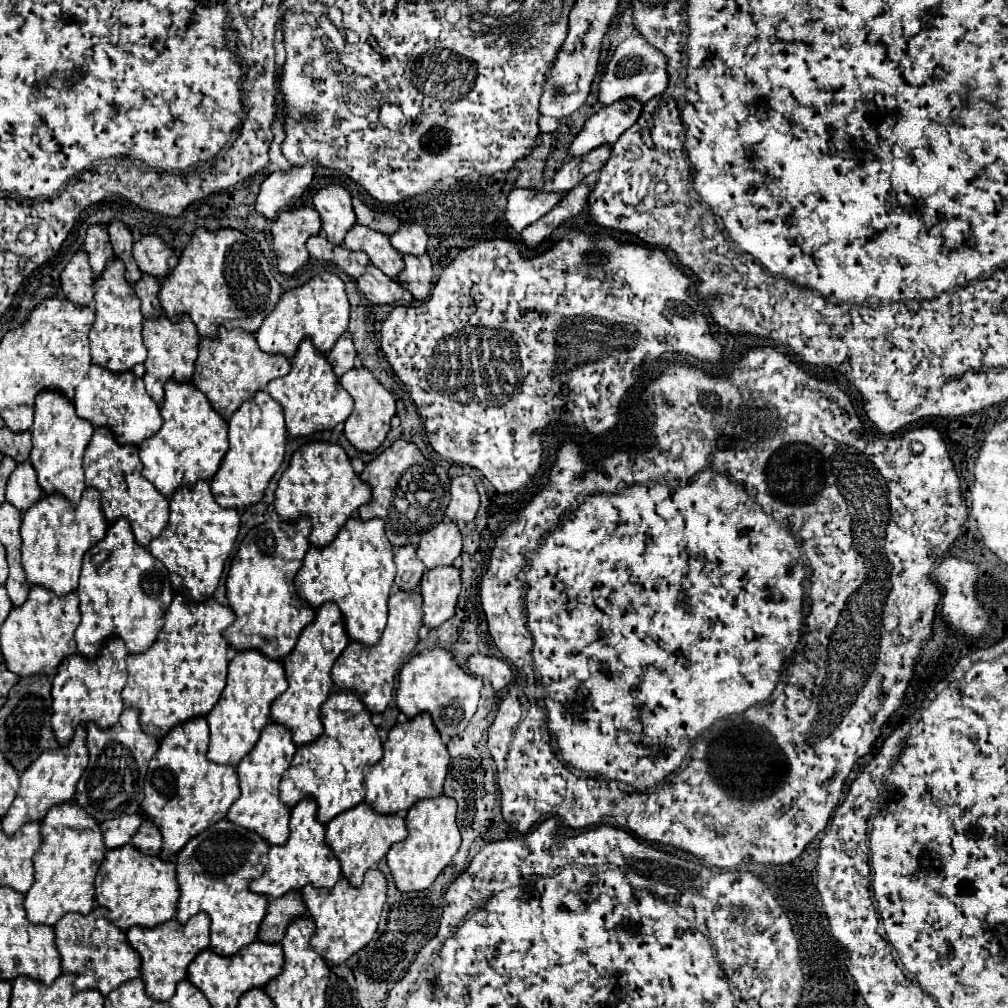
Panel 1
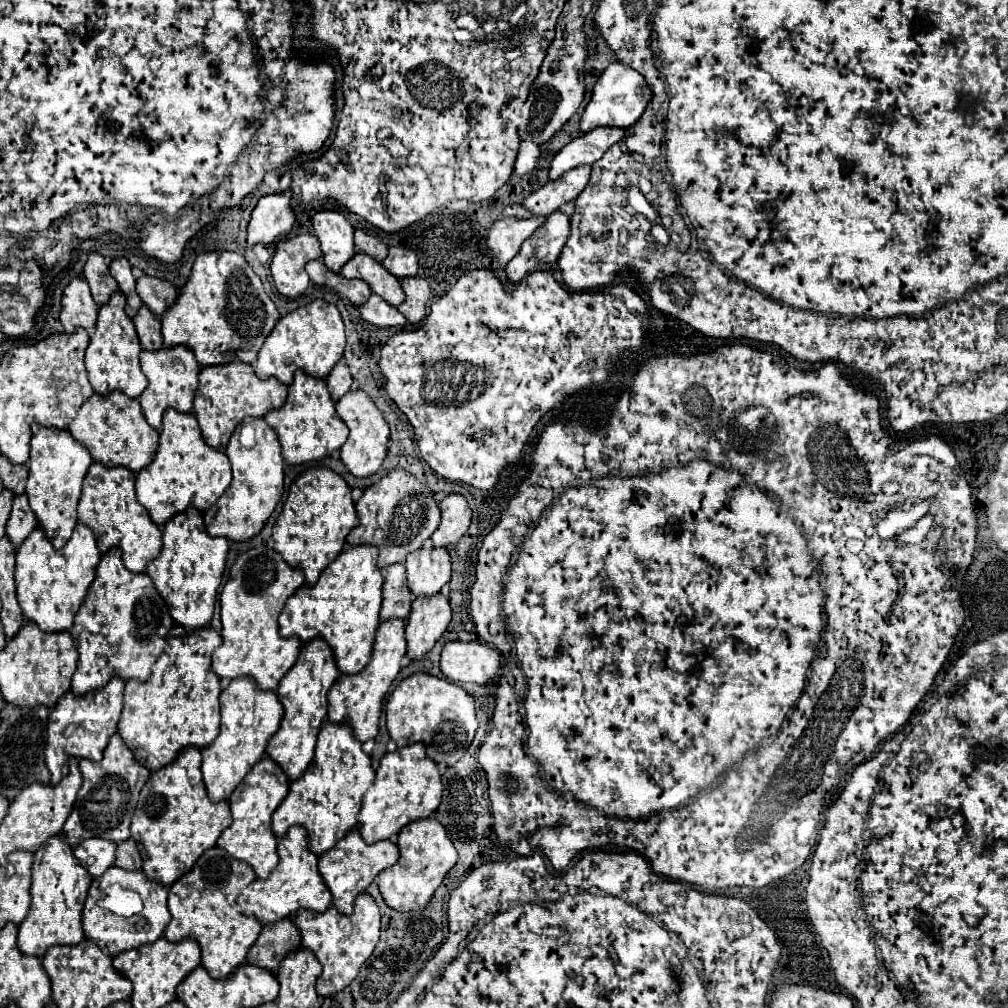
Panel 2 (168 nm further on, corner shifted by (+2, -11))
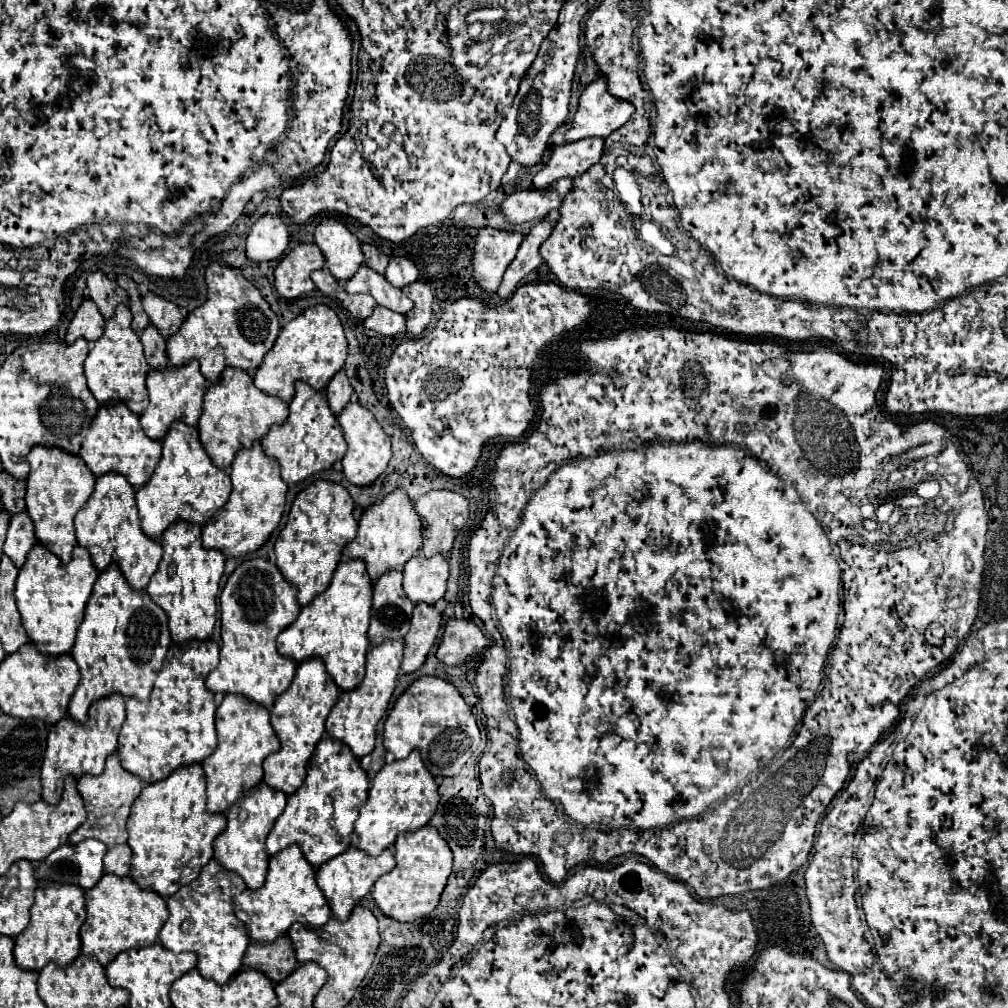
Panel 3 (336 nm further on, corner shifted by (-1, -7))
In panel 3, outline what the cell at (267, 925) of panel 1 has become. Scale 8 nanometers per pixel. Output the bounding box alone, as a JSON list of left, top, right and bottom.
[244,936,298,984]

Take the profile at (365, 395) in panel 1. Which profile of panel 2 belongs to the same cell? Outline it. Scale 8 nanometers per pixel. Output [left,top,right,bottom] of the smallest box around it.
[337,390,389,478]

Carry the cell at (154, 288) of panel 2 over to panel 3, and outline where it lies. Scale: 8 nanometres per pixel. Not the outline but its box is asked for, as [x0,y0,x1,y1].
[142,294,184,338]

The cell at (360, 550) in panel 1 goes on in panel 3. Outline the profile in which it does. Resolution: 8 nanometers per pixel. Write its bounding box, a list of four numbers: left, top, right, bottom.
[276,562,372,692]

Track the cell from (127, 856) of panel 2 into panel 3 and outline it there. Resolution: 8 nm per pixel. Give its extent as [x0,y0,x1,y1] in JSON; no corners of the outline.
[104,844,132,876]

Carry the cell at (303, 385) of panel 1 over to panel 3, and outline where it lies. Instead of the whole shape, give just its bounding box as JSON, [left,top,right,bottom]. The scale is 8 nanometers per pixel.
[262,382,346,484]

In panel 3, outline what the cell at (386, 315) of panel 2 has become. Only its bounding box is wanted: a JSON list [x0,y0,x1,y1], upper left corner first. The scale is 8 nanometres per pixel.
[364,306,406,338]

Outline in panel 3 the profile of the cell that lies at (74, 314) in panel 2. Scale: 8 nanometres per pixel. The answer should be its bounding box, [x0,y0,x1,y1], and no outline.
[66,298,106,344]

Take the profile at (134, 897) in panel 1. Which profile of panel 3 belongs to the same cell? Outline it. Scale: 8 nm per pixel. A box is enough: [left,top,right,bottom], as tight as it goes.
[80,874,168,966]

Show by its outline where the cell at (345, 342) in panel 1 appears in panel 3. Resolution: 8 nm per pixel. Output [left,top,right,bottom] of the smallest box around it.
[326,370,352,416]

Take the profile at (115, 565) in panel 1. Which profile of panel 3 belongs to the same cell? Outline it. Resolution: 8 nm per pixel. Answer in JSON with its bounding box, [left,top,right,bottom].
[68,564,170,724]

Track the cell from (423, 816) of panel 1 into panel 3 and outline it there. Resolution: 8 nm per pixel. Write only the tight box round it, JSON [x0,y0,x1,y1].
[372,826,452,922]

